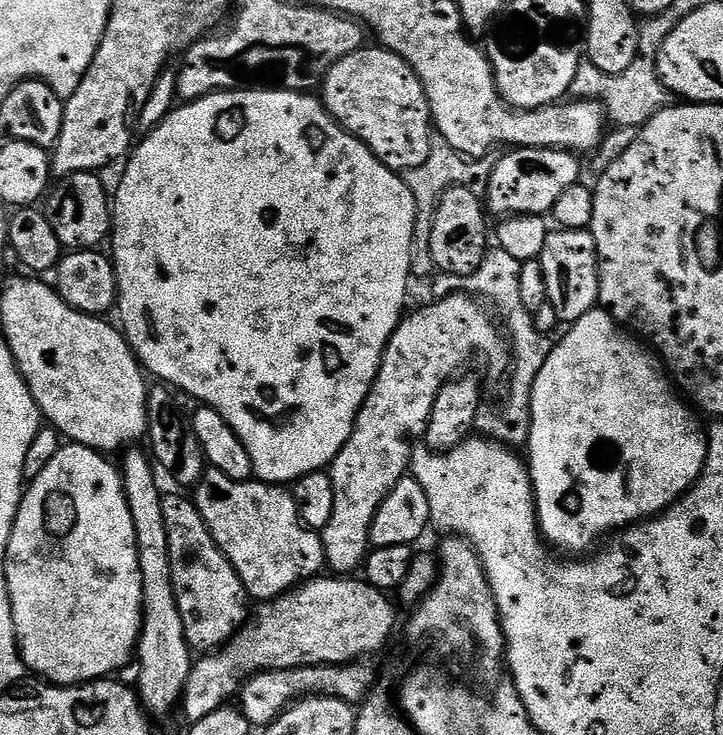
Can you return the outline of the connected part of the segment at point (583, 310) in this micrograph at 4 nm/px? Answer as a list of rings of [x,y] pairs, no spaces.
[[[556,228],[549,231],[539,261],[542,274],[546,278],[547,304],[554,306],[554,314],[558,314],[561,322],[570,326],[575,320],[597,307],[600,298],[600,271],[596,243],[589,229]]]

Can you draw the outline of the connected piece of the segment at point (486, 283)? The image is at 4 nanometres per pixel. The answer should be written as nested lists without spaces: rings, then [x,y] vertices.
[[[498,246],[489,247],[486,258],[473,274],[452,275],[437,273],[431,279],[430,295],[432,300],[457,295],[471,295],[484,300],[492,300],[495,313],[505,328],[510,351],[510,373],[508,392],[501,412],[488,402],[482,402],[475,414],[473,431],[485,439],[497,440],[516,450],[523,449],[529,440],[530,418],[532,417],[533,386],[538,373],[552,353],[553,339],[541,334],[534,326],[534,314],[523,305],[519,287],[519,275],[523,261],[511,257],[506,250]]]

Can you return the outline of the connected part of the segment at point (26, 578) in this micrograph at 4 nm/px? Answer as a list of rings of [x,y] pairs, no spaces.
[[[65,443],[58,450],[58,454],[54,454],[54,458],[50,458],[50,462],[46,462],[46,470],[42,470],[42,474],[38,474],[25,487],[23,496],[20,497],[20,505],[18,506],[18,514],[14,518],[14,526],[12,533],[8,539],[8,549],[6,550],[6,558],[2,561],[2,566],[6,570],[6,586],[8,587],[9,606],[12,608],[13,628],[16,631],[16,646],[20,649],[20,658],[24,661],[25,669],[29,673],[37,672],[40,678],[43,678],[49,684],[87,684],[89,680],[103,680],[116,674],[116,671],[127,662],[133,659],[134,653],[138,648],[140,639],[140,607],[142,606],[142,578],[138,570],[138,550],[136,549],[136,535],[134,534],[134,518],[130,518],[130,506],[126,502],[126,494],[124,493],[124,481],[122,472],[119,467],[116,468],[111,464],[107,455],[98,453],[92,448],[87,448],[81,444]]]

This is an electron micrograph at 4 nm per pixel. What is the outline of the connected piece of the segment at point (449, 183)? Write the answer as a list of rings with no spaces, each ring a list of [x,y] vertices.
[[[439,134],[433,135],[431,140],[430,156],[420,167],[412,168],[403,173],[404,181],[415,200],[415,228],[414,240],[411,243],[411,272],[412,276],[427,279],[433,275],[435,268],[433,258],[430,255],[430,232],[433,230],[433,216],[436,213],[437,203],[441,194],[446,189],[453,187],[470,188],[472,193],[478,197],[485,197],[489,188],[490,174],[496,165],[497,155],[488,153],[477,158],[467,158],[452,146]]]

